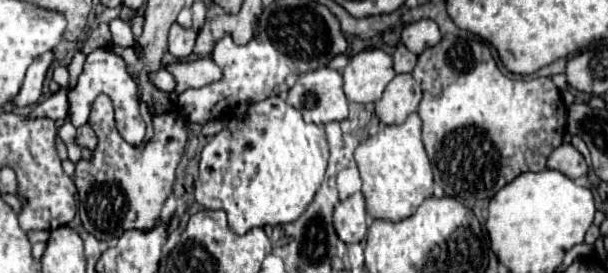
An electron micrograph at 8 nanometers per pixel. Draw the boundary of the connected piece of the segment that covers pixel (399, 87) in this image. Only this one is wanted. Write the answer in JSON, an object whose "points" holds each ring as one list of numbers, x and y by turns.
{"points":[[397,74,385,88,383,98,375,102,375,116,383,124,401,124,417,110,422,99,422,89,411,74]]}

